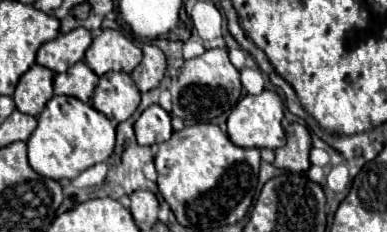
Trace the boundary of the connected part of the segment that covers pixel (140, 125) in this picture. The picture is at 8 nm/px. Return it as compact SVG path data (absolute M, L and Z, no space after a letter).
M159 104L149 106L135 122L135 136L141 146L161 144L171 138L171 116Z

